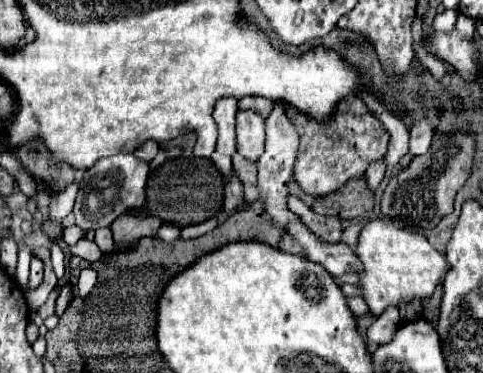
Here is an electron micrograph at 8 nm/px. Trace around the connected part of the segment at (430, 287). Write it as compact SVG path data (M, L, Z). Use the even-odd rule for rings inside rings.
M374 219L362 227L354 253L364 265L360 289L368 305L368 313L374 319L380 317L388 305L398 305L400 301L410 301L414 297L430 297L438 281L448 271L446 257L438 253L424 235L398 229L384 219Z

